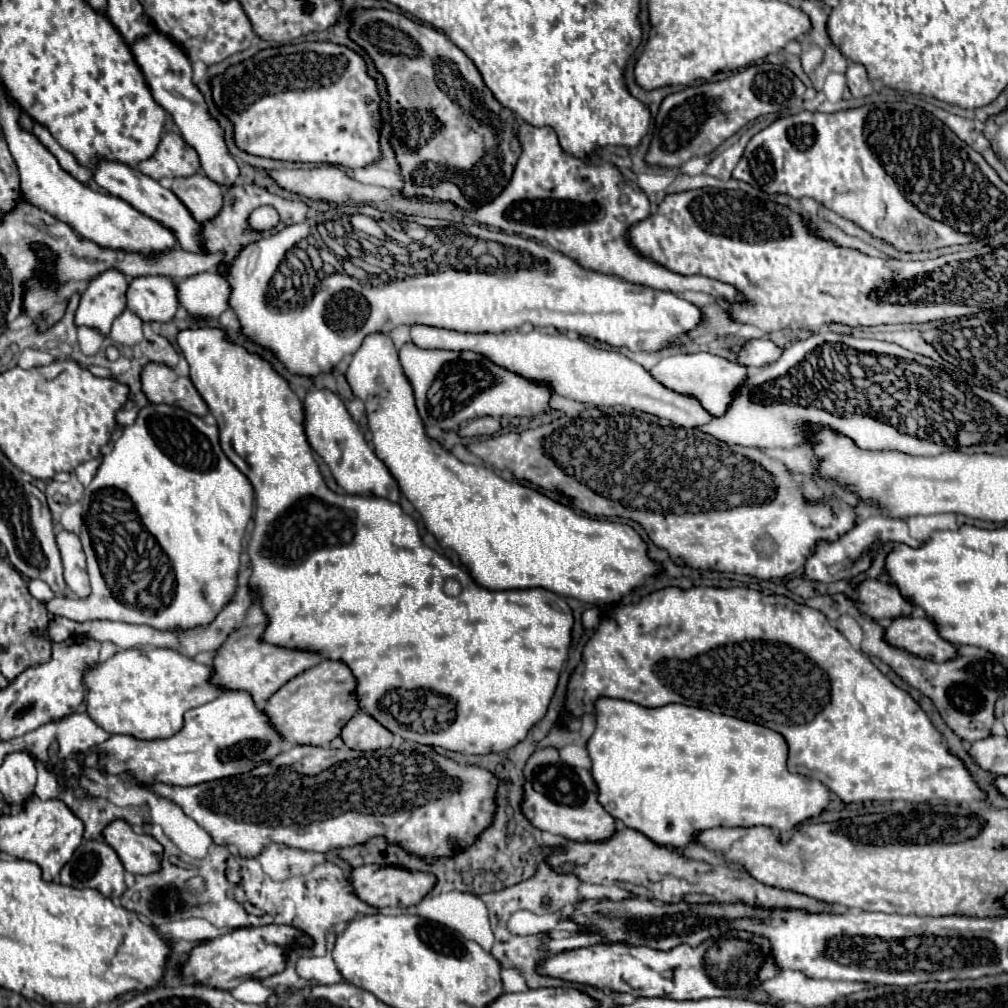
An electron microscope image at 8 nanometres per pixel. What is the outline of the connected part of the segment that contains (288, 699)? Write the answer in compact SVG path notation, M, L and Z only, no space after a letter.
M326 658L318 666L288 680L278 692L274 692L264 712L270 716L274 728L288 742L328 746L330 740L340 736L344 724L356 712L360 712L360 704L356 696L356 678L344 662Z

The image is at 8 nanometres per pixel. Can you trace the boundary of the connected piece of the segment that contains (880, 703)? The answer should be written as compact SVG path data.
M664 588L658 592L652 592L650 596L642 598L638 604L628 606L614 606L604 616L600 626L596 628L590 642L584 646L584 656L580 666L574 670L568 682L568 694L564 702L564 710L570 712L572 718L582 718L586 714L594 714L594 706L598 698L620 698L630 700L646 708L660 708L666 704L686 704L686 706L700 706L710 712L742 718L748 722L756 722L760 726L766 726L770 730L780 732L790 748L788 758L788 770L792 774L804 774L808 778L820 780L828 786L830 792L834 792L842 802L892 802L892 800L906 800L906 802L972 802L972 800L986 800L986 794L980 790L976 778L970 774L970 770L964 766L964 762L950 752L950 748L944 744L942 734L934 728L926 712L918 706L918 702L902 688L892 684L872 662L870 658L854 650L850 642L826 620L826 616L818 610L812 610L804 604L796 604L790 598L784 596L764 596L758 590L750 588Z

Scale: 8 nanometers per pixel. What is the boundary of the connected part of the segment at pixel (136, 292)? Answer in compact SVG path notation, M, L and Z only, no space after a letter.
M138 276L130 282L126 296L128 308L146 322L168 322L180 306L176 282L168 276Z

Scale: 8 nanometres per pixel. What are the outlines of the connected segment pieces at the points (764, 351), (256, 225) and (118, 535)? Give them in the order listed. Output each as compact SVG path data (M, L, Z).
M754 338L754 340L748 340L742 346L738 346L736 360L738 360L738 364L742 364L746 368L758 368L758 366L776 362L780 358L780 354L782 354L782 348L778 344L774 344L772 340Z
M260 208L248 216L248 228L254 232L272 230L278 224L278 212L274 208Z
M148 404L138 412L138 418L132 426L126 426L122 436L116 440L114 450L104 456L104 462L100 464L94 480L90 486L84 490L82 506L84 506L84 552L86 552L86 564L88 564L88 574L90 574L90 584L92 584L92 594L90 598L64 598L56 596L52 600L46 600L44 606L48 612L54 616L66 616L76 622L84 620L116 620L116 622L126 622L126 624L136 624L136 626L150 626L154 630L176 630L176 632L188 632L198 626L208 626L218 612L232 602L236 588L238 588L238 570L240 570L240 554L242 554L242 538L246 534L248 522L252 518L252 500L254 500L254 490L248 482L248 478L226 458L226 454L220 448L218 442L218 428L206 424L202 418L178 408L178 406L168 406L168 404Z

